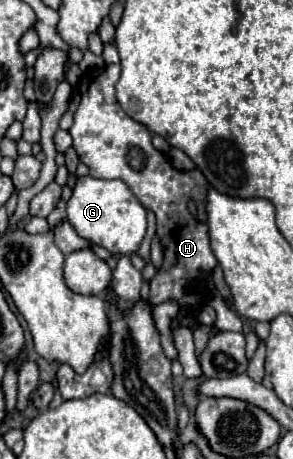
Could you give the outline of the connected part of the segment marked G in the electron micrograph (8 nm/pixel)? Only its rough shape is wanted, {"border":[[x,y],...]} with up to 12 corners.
{"border":[[78,178],[66,212],[82,238],[134,254],[146,210],[122,180]]}

